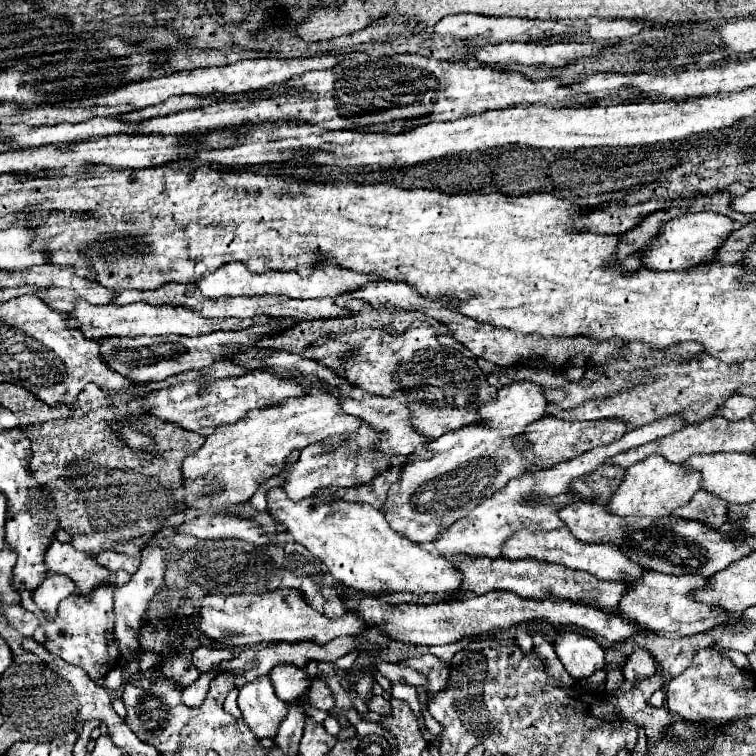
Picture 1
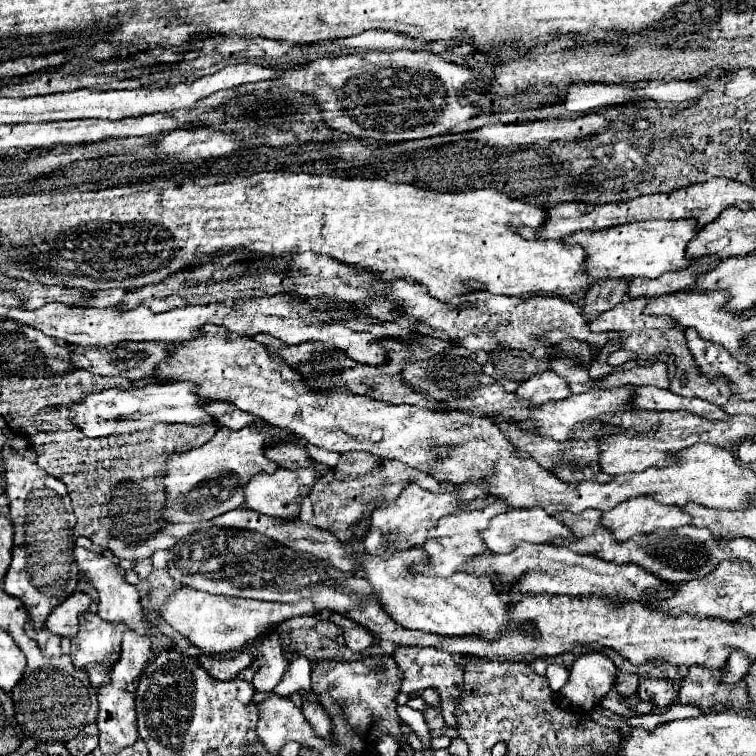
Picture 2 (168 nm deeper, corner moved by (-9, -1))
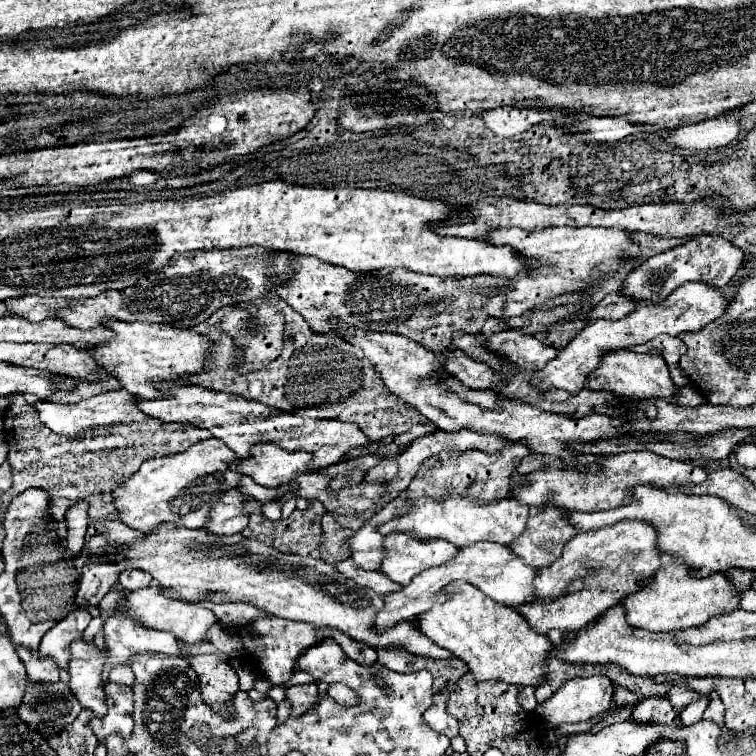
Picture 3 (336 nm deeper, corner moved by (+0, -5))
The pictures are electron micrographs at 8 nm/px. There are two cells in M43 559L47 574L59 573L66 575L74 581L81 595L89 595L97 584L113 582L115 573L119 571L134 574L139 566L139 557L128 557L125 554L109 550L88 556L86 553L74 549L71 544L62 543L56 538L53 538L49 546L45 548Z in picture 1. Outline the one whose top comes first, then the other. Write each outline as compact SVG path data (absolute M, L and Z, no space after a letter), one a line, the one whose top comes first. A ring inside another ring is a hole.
M53 538L43 555L47 574L64 574L74 581L81 595L89 595L97 584L114 581L114 574L69 543Z
M101 551L93 555L93 559L114 575L119 571L134 574L139 566L139 557L128 557L125 554L116 553L116 551Z

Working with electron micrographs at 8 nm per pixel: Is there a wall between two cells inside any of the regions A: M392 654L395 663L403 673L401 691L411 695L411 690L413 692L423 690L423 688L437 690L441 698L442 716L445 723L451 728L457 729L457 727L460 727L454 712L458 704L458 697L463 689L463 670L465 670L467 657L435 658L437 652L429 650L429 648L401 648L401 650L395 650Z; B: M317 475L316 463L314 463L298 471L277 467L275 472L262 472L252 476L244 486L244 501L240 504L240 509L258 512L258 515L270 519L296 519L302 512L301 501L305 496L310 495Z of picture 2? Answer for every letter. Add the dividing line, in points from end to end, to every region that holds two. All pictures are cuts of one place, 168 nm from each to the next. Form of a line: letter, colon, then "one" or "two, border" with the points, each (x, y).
A: one
B: one

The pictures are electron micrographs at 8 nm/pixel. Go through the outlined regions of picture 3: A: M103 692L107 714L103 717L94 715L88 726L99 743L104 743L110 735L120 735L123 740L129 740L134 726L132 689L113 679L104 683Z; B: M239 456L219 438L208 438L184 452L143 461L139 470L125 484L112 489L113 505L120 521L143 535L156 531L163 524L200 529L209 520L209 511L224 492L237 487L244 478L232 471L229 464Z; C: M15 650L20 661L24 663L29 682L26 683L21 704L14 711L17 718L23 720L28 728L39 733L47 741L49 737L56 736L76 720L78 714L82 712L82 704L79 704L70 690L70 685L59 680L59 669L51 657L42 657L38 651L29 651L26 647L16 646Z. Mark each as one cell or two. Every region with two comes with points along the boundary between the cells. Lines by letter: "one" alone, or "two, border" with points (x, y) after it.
A: one
B: one
C: two, border (59, 680), (44, 681), (29, 681)

